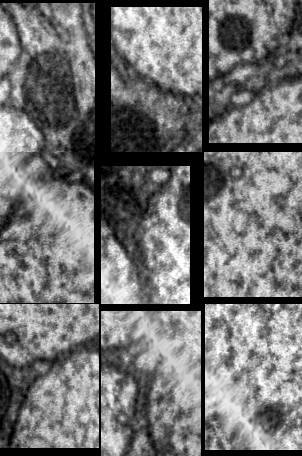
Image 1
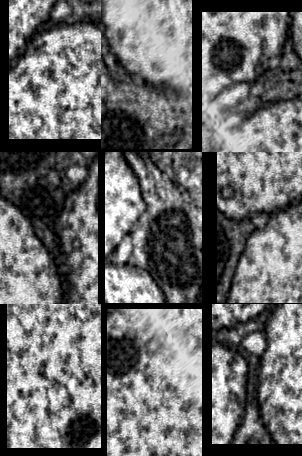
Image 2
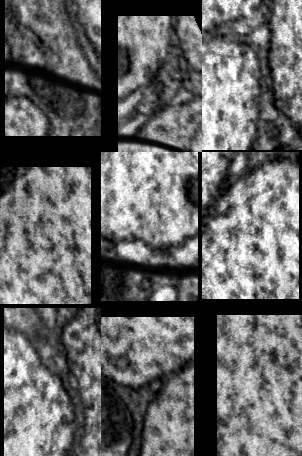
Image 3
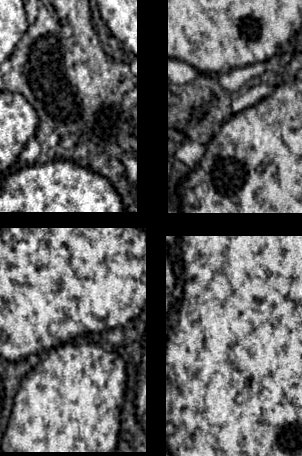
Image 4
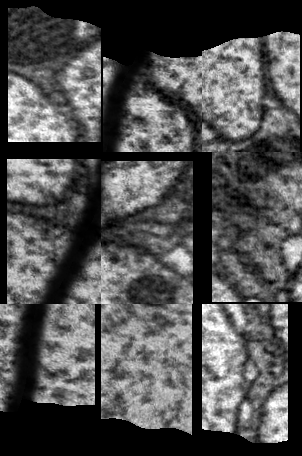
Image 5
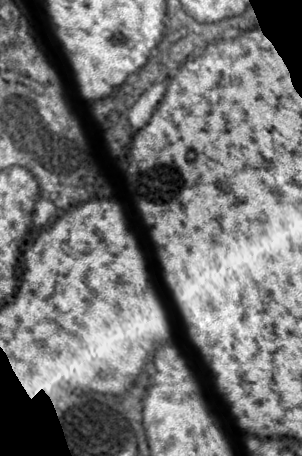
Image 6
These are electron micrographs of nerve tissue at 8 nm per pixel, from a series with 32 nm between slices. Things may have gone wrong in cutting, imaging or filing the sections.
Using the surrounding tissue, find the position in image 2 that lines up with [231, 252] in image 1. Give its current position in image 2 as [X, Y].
[145, 428]

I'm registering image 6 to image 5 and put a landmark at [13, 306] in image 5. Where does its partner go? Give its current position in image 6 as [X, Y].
[292, 331]

